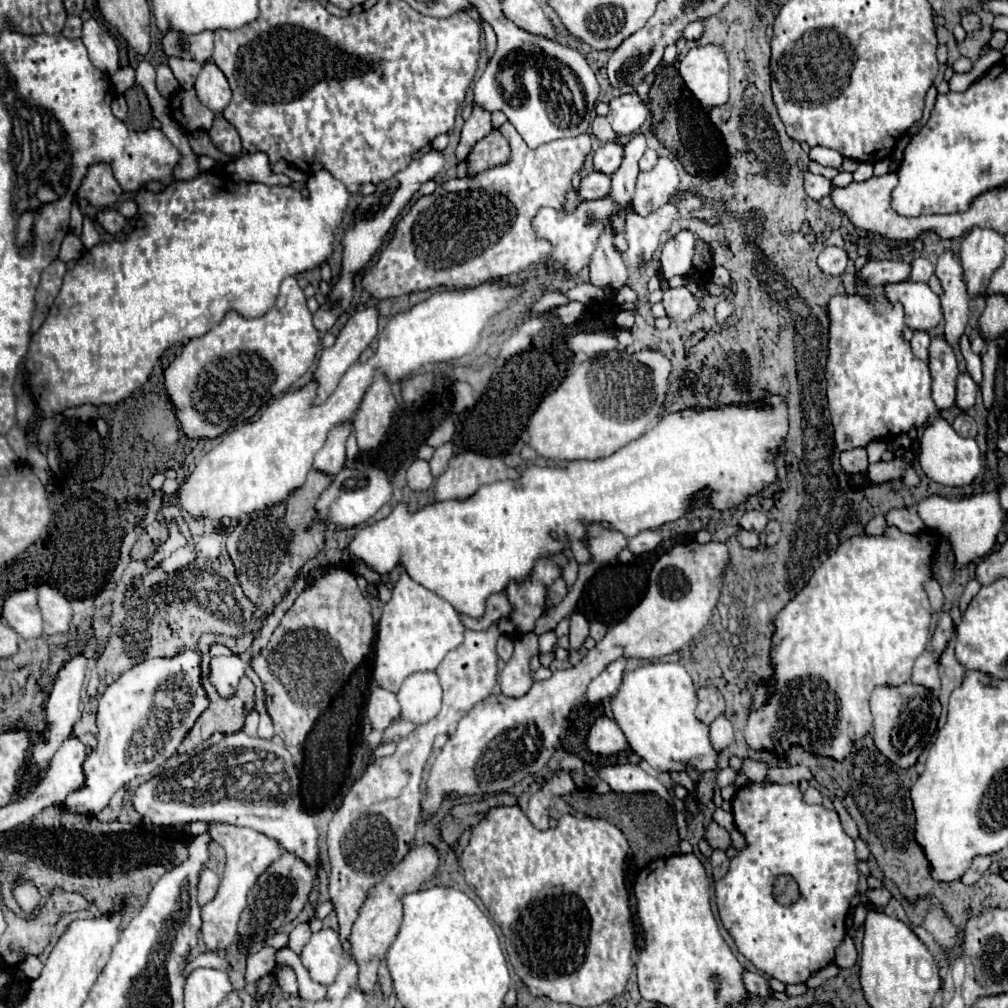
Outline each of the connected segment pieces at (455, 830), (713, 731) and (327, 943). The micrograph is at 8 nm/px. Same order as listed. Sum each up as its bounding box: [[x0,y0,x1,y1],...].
[[442,793,518,845],[710,715,734,751],[300,929,342,985]]

